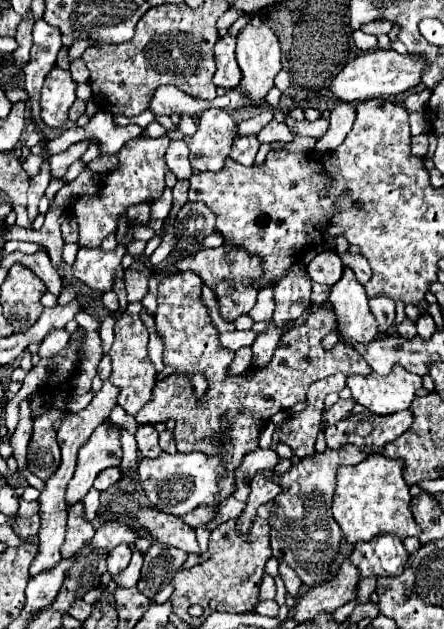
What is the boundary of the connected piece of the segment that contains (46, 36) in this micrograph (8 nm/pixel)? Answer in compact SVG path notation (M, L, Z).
M43 18L35 22L33 28L33 46L31 46L31 60L23 68L25 84L31 102L31 114L39 120L39 94L43 88L43 80L47 72L55 66L57 52L61 48L61 32L55 26L49 26Z

